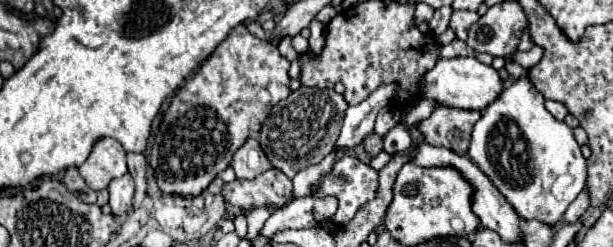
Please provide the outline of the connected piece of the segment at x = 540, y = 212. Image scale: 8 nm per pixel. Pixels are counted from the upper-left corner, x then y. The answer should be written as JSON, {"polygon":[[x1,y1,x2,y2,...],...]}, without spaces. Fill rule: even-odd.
{"polygon":[[528,71,520,79,516,79,508,89,504,89,500,97,482,111,480,121,474,125,468,153,522,219,540,221,552,229,556,229,564,221,568,205,578,197,578,193,586,185,586,159,582,157,580,145,576,143,572,129,564,121,556,121,546,111,544,97,530,81]]}

